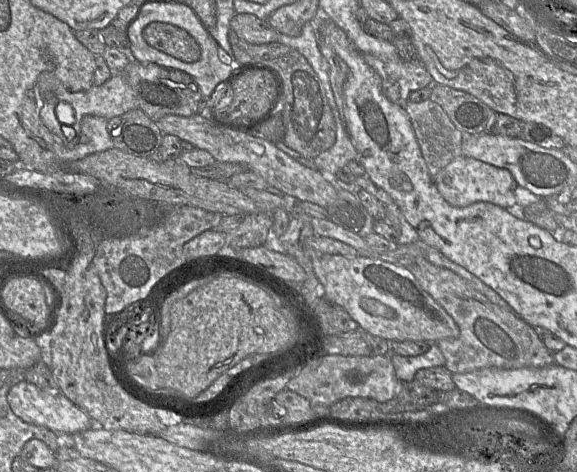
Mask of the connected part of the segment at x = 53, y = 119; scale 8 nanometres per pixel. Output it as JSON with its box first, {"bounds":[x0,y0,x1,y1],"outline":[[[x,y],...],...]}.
{"bounds":[37,72,137,148],"outline":[[[42,72],[37,78],[39,94],[43,100],[40,110],[40,119],[48,130],[60,138],[60,131],[65,131],[65,141],[62,143],[67,148],[74,148],[79,143],[80,123],[85,115],[104,117],[107,120],[122,115],[125,112],[137,108],[136,95],[121,74],[113,76],[100,86],[93,85],[87,91],[69,91],[55,76],[49,72]]]}

